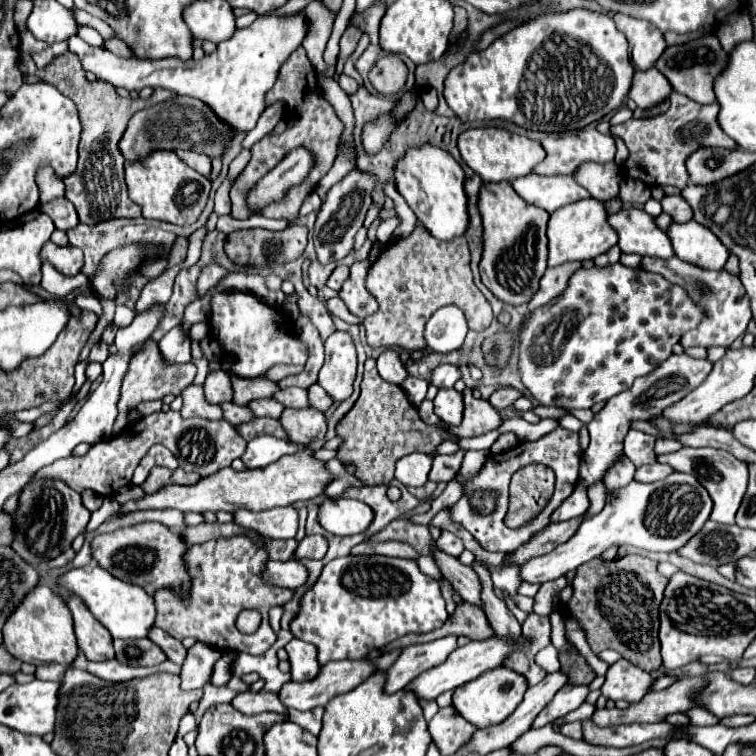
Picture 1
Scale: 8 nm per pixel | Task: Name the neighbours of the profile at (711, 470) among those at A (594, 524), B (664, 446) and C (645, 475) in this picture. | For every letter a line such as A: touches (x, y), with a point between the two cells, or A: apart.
A: touches (701, 484)
B: touches (670, 452)
C: touches (666, 464)

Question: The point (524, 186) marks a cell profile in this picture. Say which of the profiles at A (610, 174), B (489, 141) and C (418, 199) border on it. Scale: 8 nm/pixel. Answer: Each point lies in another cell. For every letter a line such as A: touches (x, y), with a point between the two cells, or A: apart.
A: touches (581, 185)
B: touches (521, 176)
C: apart

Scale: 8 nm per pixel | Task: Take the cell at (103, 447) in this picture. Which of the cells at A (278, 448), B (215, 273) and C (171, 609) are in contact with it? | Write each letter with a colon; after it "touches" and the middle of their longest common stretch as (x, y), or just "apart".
A: touches (244, 450)
B: apart
C: apart

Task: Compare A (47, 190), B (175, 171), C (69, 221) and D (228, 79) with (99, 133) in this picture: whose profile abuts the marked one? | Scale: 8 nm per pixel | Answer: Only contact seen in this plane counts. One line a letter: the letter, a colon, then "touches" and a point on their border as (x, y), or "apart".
A: touches (64, 187)
B: touches (128, 192)
C: touches (74, 207)
D: touches (108, 81)

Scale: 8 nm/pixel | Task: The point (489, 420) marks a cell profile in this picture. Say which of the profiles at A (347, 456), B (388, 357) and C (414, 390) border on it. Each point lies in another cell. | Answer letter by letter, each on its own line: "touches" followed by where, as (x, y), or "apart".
A: touches (450, 433)
B: apart
C: apart

